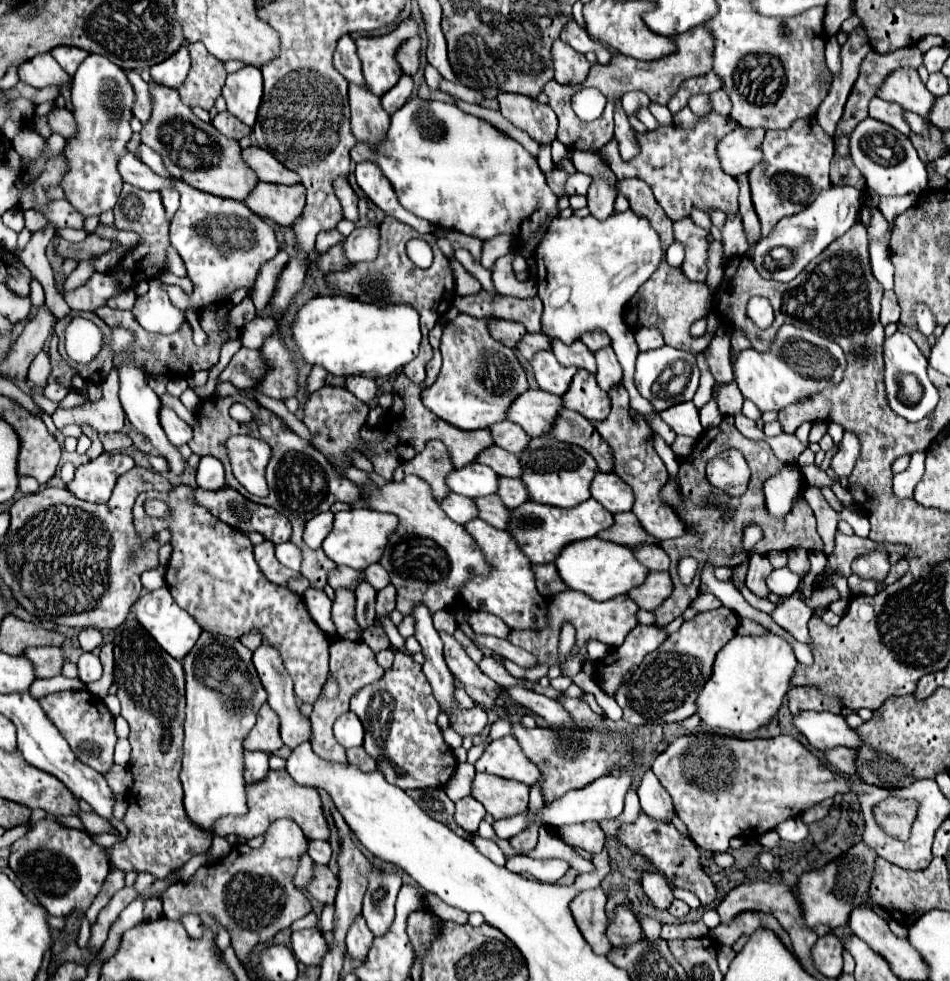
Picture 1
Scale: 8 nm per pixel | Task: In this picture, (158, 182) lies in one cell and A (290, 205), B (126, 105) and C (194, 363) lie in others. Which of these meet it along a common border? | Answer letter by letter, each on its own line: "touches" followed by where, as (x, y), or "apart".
A: touches (258, 215)
B: touches (118, 168)
C: touches (210, 304)

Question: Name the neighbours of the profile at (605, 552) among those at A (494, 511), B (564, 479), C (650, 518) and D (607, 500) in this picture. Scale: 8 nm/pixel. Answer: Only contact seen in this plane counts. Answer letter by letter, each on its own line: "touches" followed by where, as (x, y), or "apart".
A: apart
B: apart
C: apart
D: apart

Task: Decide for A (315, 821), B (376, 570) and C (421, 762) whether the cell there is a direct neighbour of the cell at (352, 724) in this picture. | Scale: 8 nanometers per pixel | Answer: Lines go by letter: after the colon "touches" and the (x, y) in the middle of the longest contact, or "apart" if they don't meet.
A: apart
B: apart
C: touches (362, 724)

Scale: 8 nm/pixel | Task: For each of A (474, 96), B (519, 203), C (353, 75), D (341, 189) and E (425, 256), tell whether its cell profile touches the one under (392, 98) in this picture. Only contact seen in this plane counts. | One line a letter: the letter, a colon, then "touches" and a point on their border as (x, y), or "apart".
A: apart
B: touches (401, 107)
C: apart
D: apart
E: apart

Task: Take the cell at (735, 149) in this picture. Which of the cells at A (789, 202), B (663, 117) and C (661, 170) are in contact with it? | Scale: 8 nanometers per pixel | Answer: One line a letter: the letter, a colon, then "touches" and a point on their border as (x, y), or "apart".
A: touches (761, 150)
B: apart
C: touches (718, 156)

